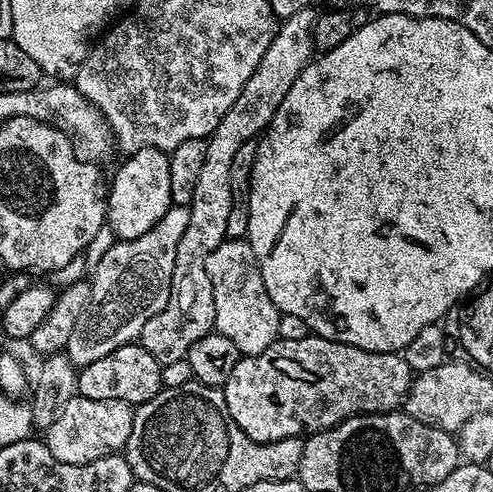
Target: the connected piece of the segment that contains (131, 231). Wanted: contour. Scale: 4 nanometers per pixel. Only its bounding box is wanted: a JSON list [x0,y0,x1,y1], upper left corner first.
[106,148,172,240]

